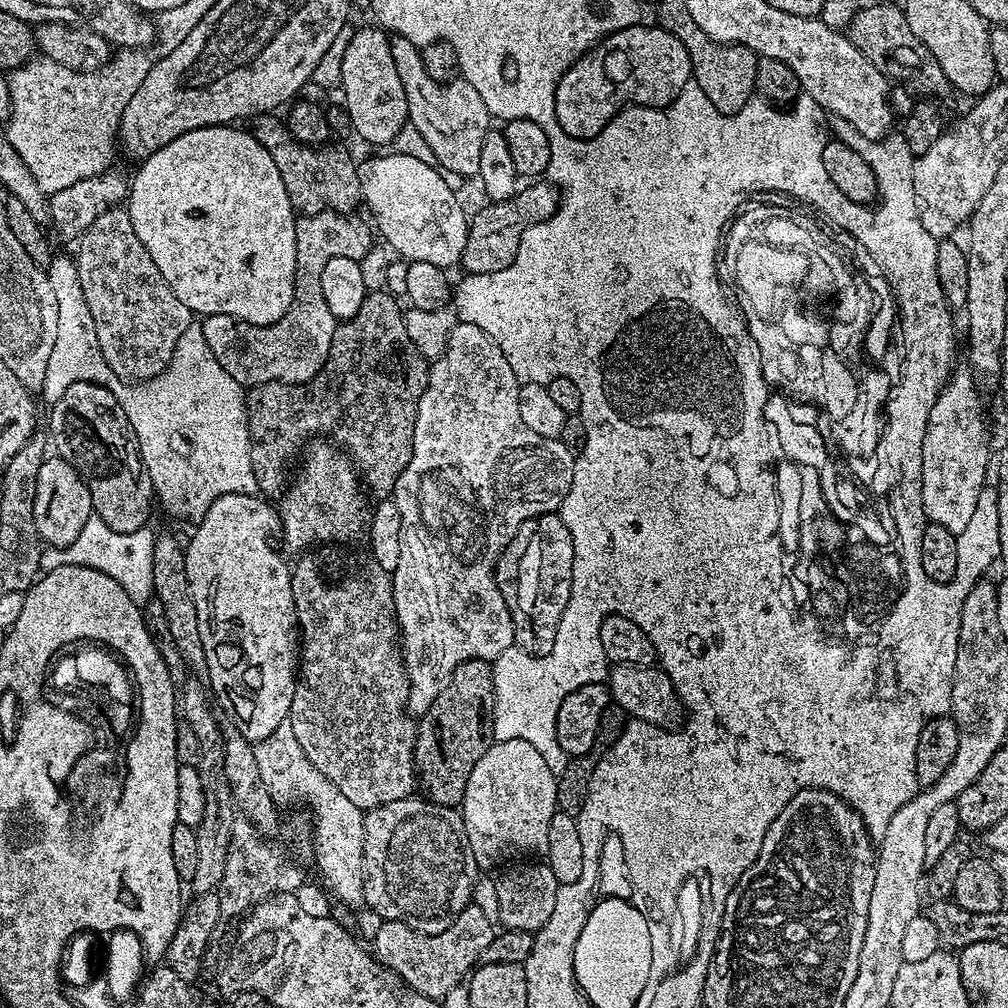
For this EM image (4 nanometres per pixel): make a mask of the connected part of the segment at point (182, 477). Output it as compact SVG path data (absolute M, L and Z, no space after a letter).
M53 255L52 261L48 263L47 269L48 281L54 290L54 298L58 302L58 338L54 338L54 350L50 350L50 362L46 365L46 378L42 395L48 399L48 402L55 402L58 398L62 398L62 394L66 394L66 390L70 390L70 386L74 386L74 382L90 382L91 384L102 384L114 393L120 399L120 405L126 410L126 418L130 422L130 426L136 435L136 445L140 448L140 459L146 465L146 474L152 479L152 487L155 495L158 497L158 504L165 508L172 516L177 516L180 520L192 520L198 522L206 514L206 510L210 510L210 506L218 499L222 498L222 494L253 494L257 491L256 479L254 478L254 466L250 462L250 450L252 449L252 439L250 438L250 430L248 429L248 415L246 414L246 395L245 389L238 382L234 382L234 378L230 378L230 374L226 374L226 370L222 370L222 366L218 366L218 362L214 359L214 353L210 350L210 345L206 342L206 337L202 335L199 323L193 324L186 330L186 334L182 334L182 338L178 338L178 346L174 350L174 354L170 358L168 368L162 374L158 374L152 380L143 382L125 382L119 376L113 374L110 366L106 362L106 358L102 358L102 350L98 346L98 334L94 330L94 318L90 318L90 306L86 306L86 294L82 294L82 286L80 281L76 279L76 266L71 255L60 256Z

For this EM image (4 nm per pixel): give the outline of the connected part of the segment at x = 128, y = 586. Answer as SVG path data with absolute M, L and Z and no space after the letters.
M93 515L70 546L64 548L48 546L41 551L40 569L45 572L62 565L80 565L100 570L114 578L133 601L145 603L153 595L153 542L156 536L149 530L150 528L145 526L138 531L114 531Z

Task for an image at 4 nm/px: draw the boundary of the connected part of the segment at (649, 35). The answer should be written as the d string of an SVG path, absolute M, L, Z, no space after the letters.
M638 23L632 28L623 28L617 32L612 32L609 36L604 37L600 43L595 44L586 55L579 56L566 70L566 74L562 74L562 78L556 87L556 121L560 123L560 129L571 139L588 140L591 136L598 135L598 133L616 117L616 113L625 106L665 107L671 104L672 101L684 91L685 86L693 79L691 58L690 54L687 53L686 46L684 46L674 34L667 33L666 30L662 28L657 26L651 26L651 28L644 27L645 25L643 23Z

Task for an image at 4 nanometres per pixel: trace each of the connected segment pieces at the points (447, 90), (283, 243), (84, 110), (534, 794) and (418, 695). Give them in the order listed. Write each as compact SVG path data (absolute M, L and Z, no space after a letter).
M407 35L391 41L390 55L394 58L396 73L402 78L406 116L416 127L418 135L424 139L426 147L432 151L431 159L445 173L453 172L456 176L480 175L480 159L482 158L482 142L486 142L486 134L490 131L490 117L486 110L486 102L462 78L451 82L440 83L430 78L422 64L421 49L407 40Z
M216 124L213 128L199 128L182 134L182 138L174 138L174 142L166 142L162 150L154 150L139 165L140 168L130 180L126 207L130 214L130 222L134 222L134 234L138 234L138 242L146 246L146 254L154 258L154 266L158 266L158 274L166 278L166 286L174 290L178 302L186 306L197 317L226 314L254 326L266 326L278 322L286 310L290 310L290 302L294 298L294 274L296 273L296 221L297 213L290 202L290 194L286 194L286 182L282 182L282 174L278 174L278 166L274 166L274 158L262 146L251 131L243 132L240 126Z
M143 47L119 49L103 68L94 72L67 68L47 58L33 58L7 73L10 111L6 135L10 146L18 152L18 158L22 158L26 170L30 170L34 182L42 186L44 193L66 190L66 186L96 176L111 165L108 163L112 160L112 144L114 148L120 135L122 110L126 110L126 102L134 98L134 90L142 86L154 63L154 56L148 52Z
M498 740L488 747L482 758L478 758L478 766L470 770L470 782L466 782L462 805L466 838L477 869L492 870L488 868L495 864L503 865L513 858L528 858L531 852L543 853L547 849L550 818L554 818L558 810L556 778L542 754L538 754L530 742Z
M456 323L450 330L450 338L446 341L446 350L439 358L431 361L428 369L428 385L418 402L418 418L414 422L414 450L406 470L396 483L394 498L398 502L398 510L402 513L402 555L398 557L398 566L390 573L392 593L394 594L394 610L398 629L398 647L404 658L404 669L408 675L408 711L422 714L430 710L434 698L442 694L446 682L454 674L456 667L467 660L487 660L495 662L507 648L516 644L514 622L510 618L510 610L506 606L506 598L502 598L502 590L496 585L496 560L506 550L506 546L518 534L518 530L530 518L541 516L547 512L559 513L566 494L570 494L570 486L574 478L573 449L564 445L563 440L542 438L542 434L534 434L526 422L522 422L522 413L518 410L518 390L521 382L510 370L510 362L506 362L506 354L498 350L498 346L489 336L482 334L478 326Z

